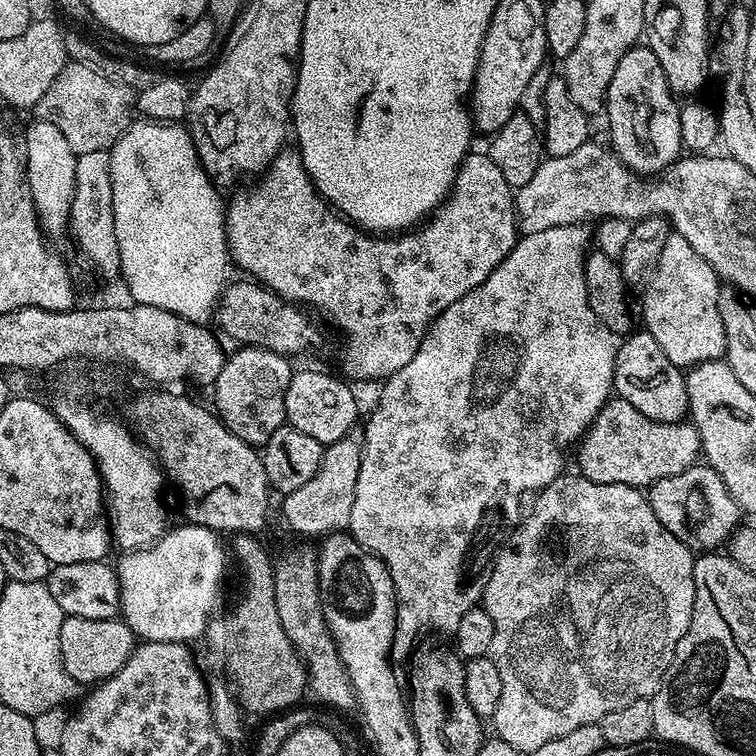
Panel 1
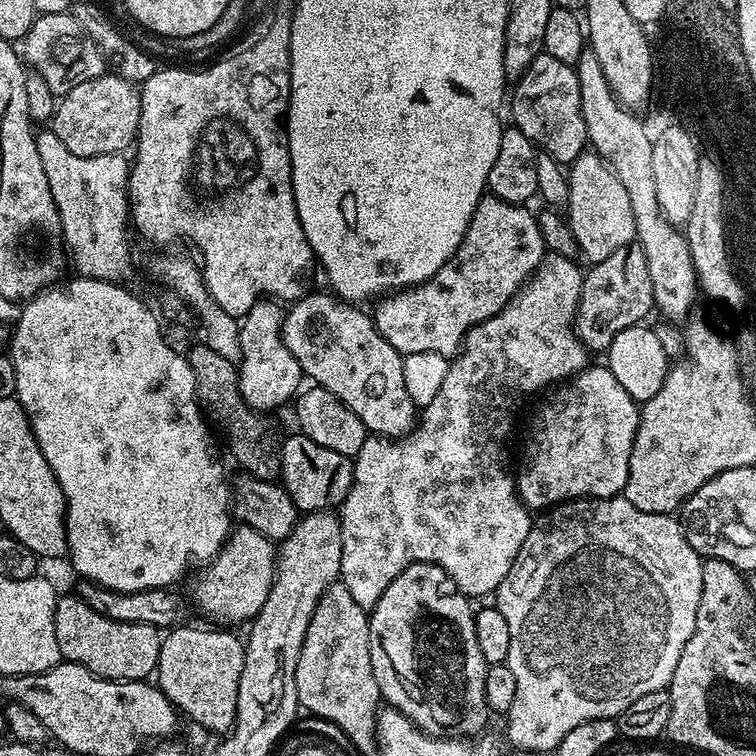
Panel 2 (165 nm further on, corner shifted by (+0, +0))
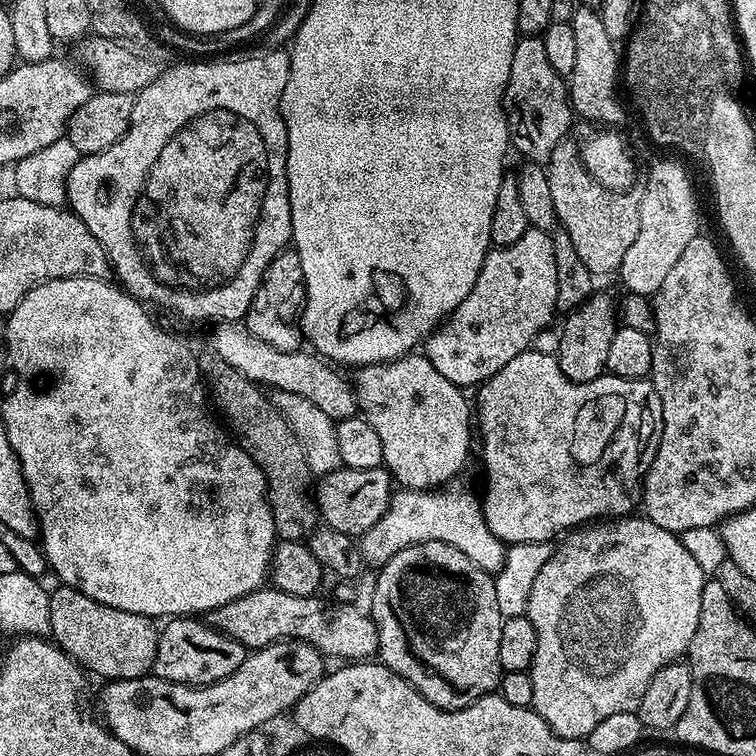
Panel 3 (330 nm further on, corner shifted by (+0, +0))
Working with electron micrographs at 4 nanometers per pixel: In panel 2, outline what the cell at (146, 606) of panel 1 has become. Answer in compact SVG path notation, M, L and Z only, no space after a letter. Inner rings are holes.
M240 524L229 535L215 558L209 560L207 564L199 569L200 572L192 580L192 600L209 616L212 620L221 620L221 625L236 626L242 620L250 622L262 610L262 602L266 602L266 594L270 594L272 583L276 577L276 553L277 545L271 540L267 540L258 530L250 526Z

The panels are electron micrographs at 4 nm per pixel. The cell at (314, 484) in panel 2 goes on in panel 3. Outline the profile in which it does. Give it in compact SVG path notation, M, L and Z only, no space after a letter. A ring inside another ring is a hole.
M381 466L370 470L338 467L319 477L314 488L316 509L319 519L334 530L342 530L342 534L359 538L373 528L388 509L394 495L394 477L387 468Z

